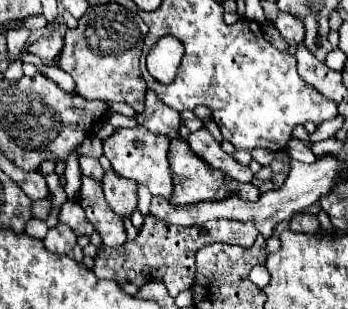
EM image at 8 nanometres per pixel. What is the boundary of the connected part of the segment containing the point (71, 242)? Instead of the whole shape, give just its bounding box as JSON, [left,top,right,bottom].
[44,222,76,254]

